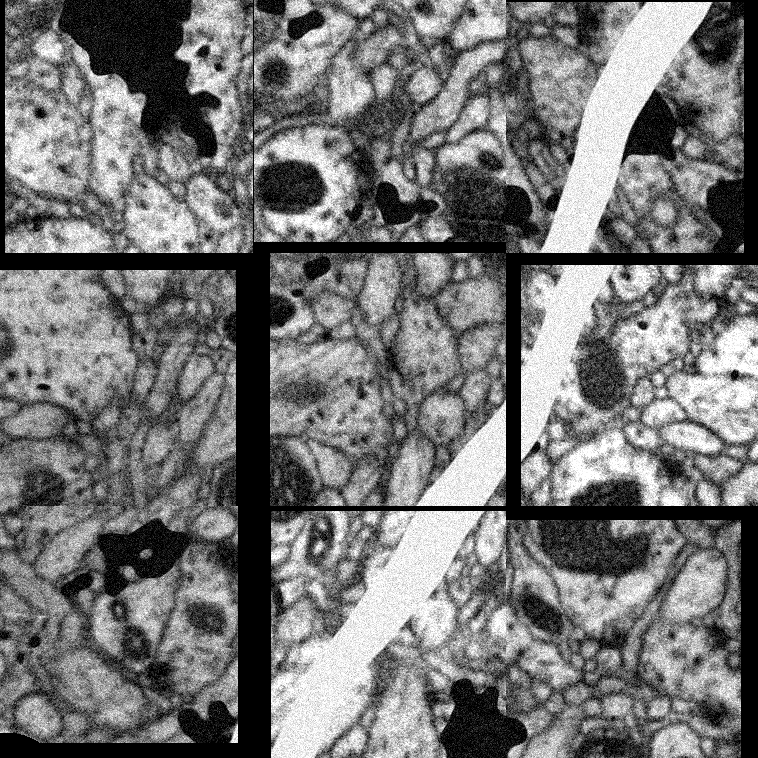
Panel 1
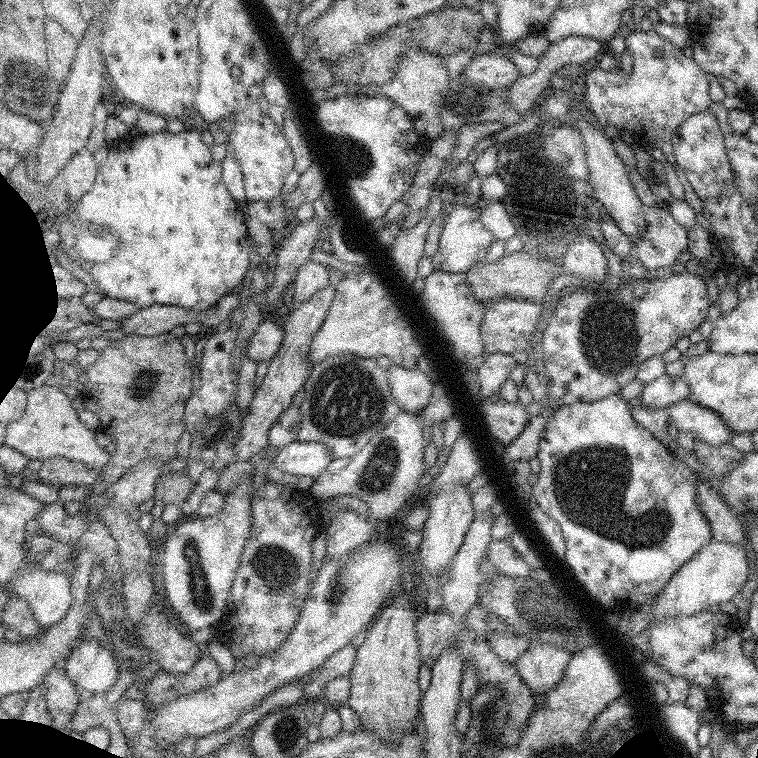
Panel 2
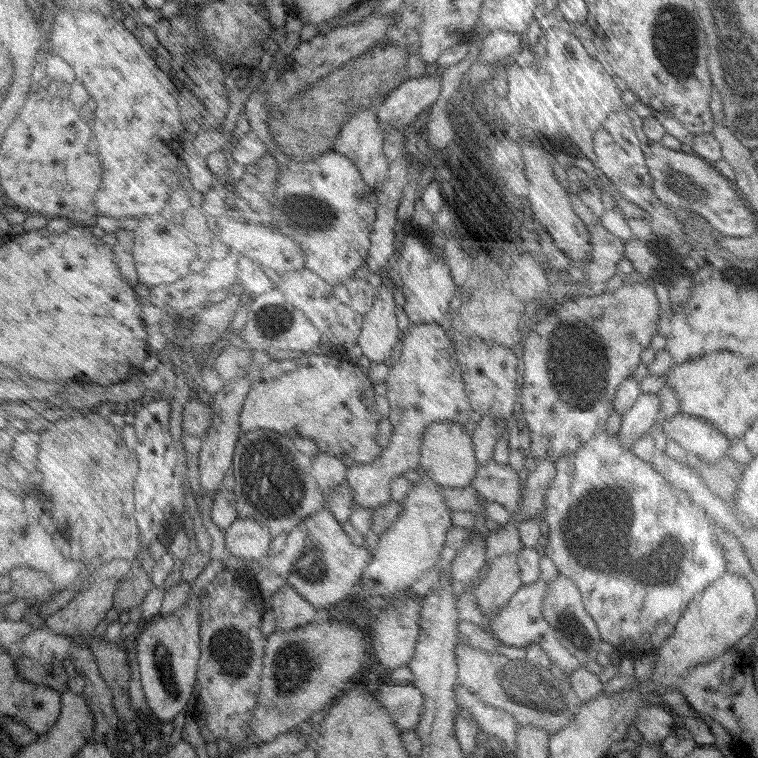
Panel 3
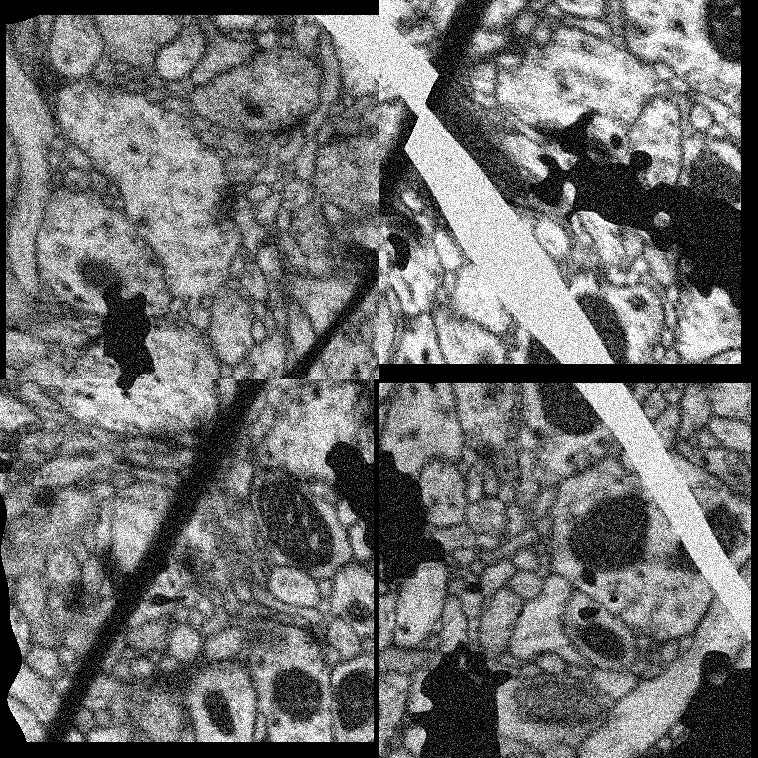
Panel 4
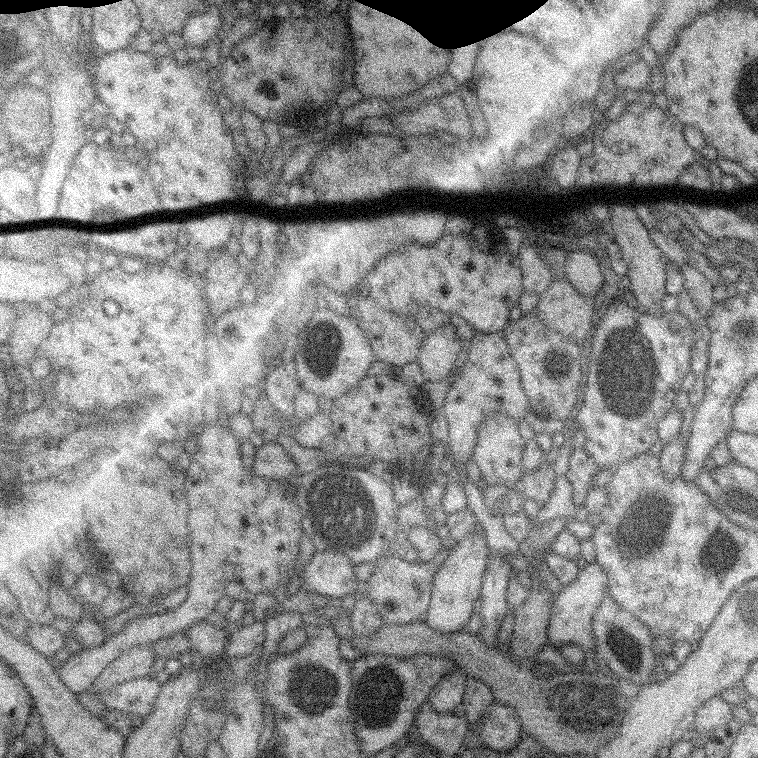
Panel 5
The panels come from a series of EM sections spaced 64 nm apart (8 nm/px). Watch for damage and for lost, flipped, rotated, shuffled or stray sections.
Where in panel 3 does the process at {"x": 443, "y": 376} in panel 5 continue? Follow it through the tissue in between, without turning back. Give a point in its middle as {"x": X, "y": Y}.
{"x": 381, "y": 331}

